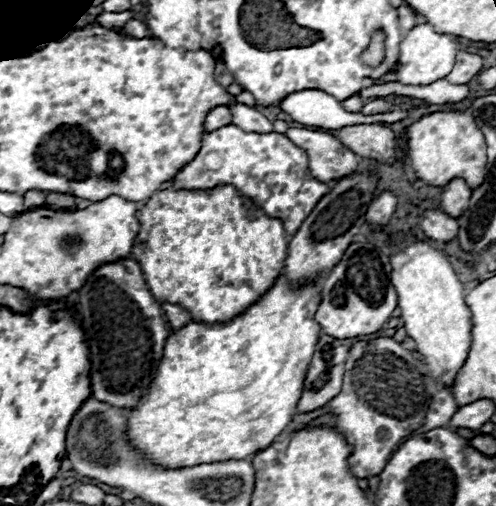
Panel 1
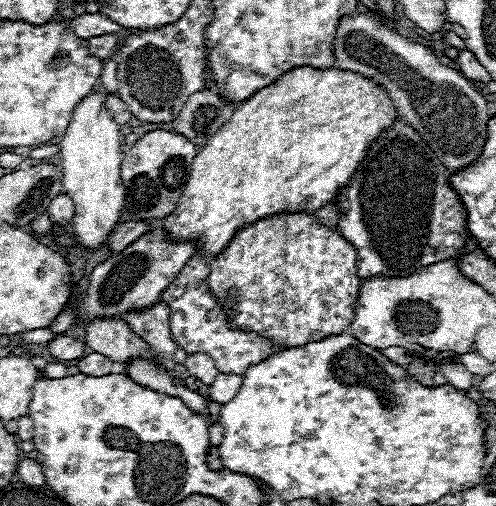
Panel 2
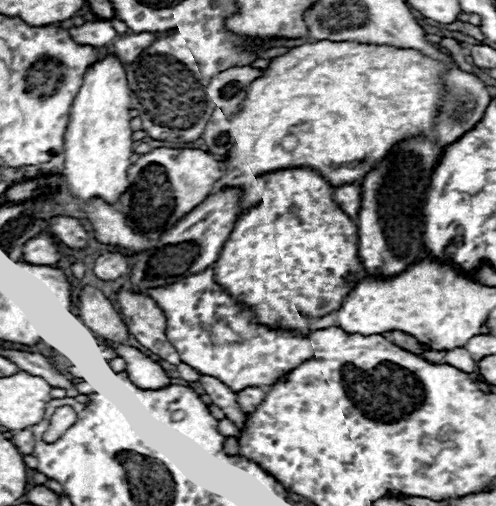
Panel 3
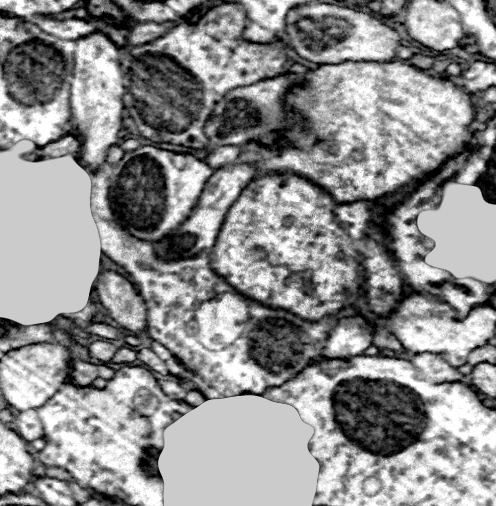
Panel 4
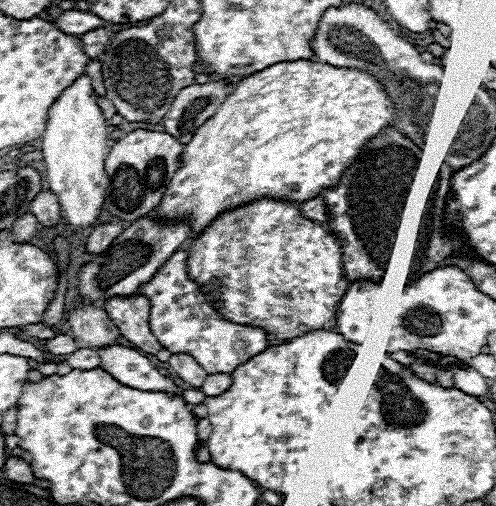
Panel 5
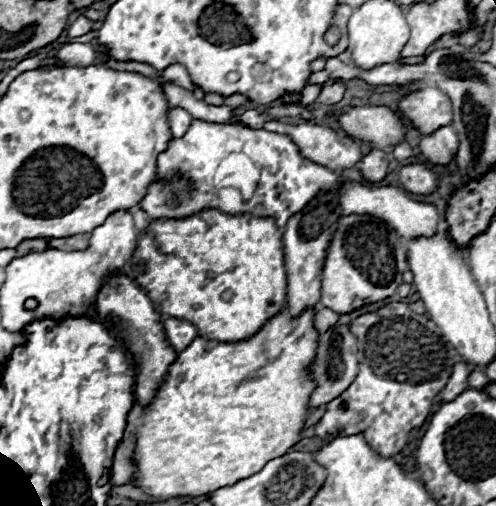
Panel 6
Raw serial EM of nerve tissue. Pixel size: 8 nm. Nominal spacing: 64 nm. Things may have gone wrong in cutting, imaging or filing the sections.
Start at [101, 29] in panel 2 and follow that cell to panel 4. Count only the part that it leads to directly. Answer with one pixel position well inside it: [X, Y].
[67, 30]

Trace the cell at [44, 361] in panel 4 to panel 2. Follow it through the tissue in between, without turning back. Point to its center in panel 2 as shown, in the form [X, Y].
[8, 384]

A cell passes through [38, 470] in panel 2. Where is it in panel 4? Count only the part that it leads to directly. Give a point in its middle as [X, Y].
[56, 493]

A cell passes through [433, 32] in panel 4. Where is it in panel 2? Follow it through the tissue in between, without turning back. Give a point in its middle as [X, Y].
[427, 12]

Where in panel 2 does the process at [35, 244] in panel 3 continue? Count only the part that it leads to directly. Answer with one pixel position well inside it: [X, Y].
[42, 225]

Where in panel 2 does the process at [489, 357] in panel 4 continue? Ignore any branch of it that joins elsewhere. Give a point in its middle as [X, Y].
[479, 367]

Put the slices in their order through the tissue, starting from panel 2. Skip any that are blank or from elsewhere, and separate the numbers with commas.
2, 5, 1, 3, 6, 4

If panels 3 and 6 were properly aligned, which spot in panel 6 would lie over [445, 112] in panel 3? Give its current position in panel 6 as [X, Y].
[144, 452]

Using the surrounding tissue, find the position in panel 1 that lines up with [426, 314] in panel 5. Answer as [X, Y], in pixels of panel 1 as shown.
[68, 252]

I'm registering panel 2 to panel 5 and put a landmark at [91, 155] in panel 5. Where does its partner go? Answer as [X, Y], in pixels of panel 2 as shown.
[106, 160]

